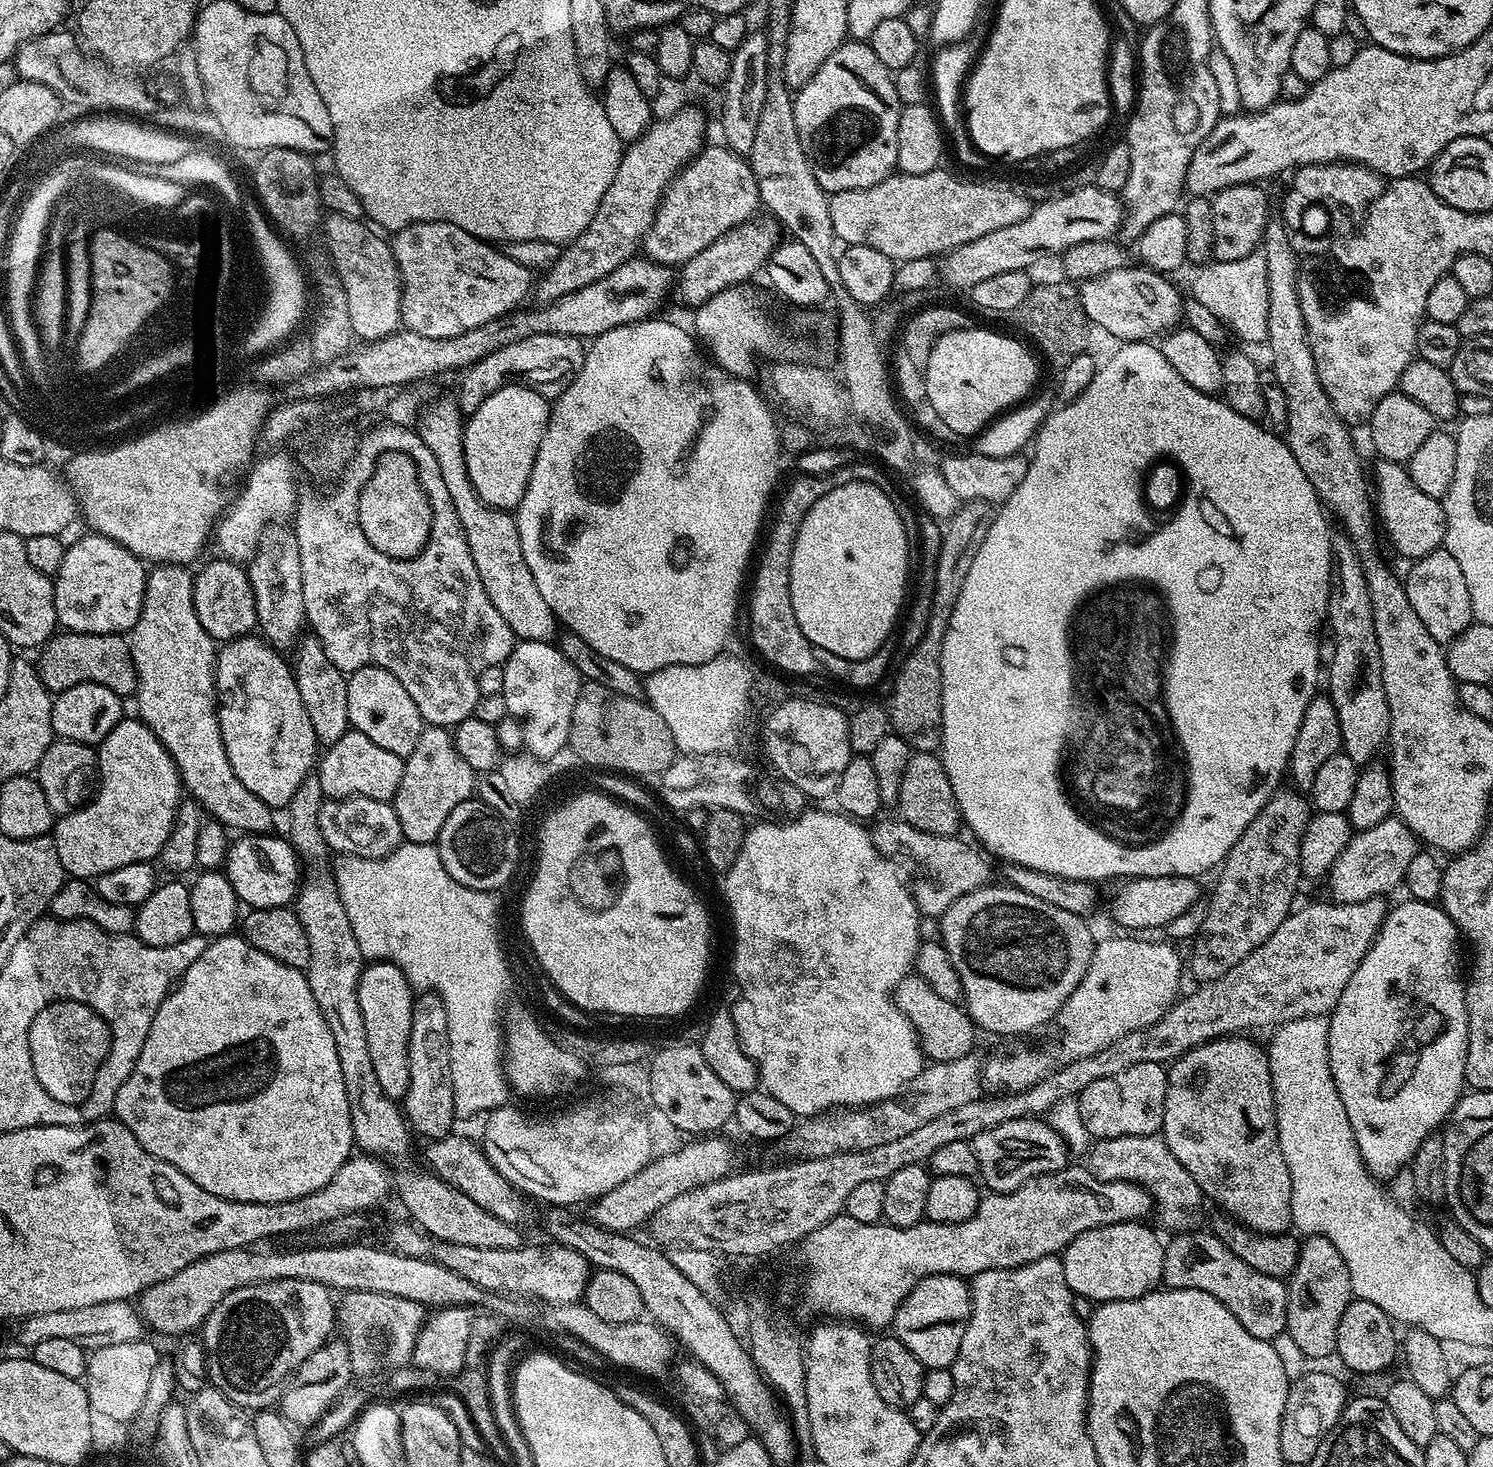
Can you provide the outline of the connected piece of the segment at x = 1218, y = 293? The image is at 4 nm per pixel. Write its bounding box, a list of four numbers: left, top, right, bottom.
[1190,251,1268,345]

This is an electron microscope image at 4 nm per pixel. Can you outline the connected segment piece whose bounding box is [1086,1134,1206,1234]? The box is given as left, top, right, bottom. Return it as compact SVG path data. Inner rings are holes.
M1163 1135L1155 1136L1123 1136L1122 1138L1106 1138L1105 1140L1096 1140L1091 1145L1087 1153L1087 1167L1094 1173L1099 1180L1128 1180L1131 1184L1145 1188L1152 1195L1154 1205L1154 1216L1160 1219L1160 1224L1164 1228L1169 1228L1169 1233L1179 1234L1190 1232L1201 1227L1200 1219L1204 1216L1204 1204L1206 1197L1203 1190L1194 1182L1190 1170L1174 1158L1170 1146L1164 1141Z

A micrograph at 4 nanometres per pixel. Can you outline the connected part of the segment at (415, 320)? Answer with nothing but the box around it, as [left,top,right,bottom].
[390,220,534,338]

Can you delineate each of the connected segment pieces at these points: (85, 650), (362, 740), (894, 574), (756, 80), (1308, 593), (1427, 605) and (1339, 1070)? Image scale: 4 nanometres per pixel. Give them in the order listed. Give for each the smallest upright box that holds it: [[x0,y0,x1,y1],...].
[[35,632,136,698],[318,730,404,801],[790,480,910,660],[720,30,769,157],[940,342,1331,882],[1403,546,1474,642],[1328,902,1468,1178]]

